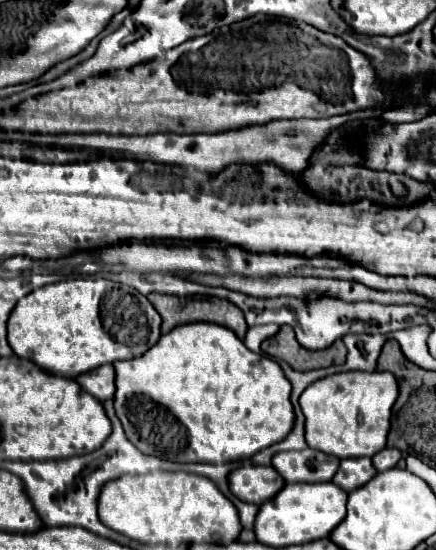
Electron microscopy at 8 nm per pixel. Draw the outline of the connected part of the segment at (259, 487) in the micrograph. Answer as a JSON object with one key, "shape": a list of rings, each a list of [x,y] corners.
{"shape":[[[251,465],[235,469],[229,475],[229,487],[235,497],[261,505],[267,499],[273,499],[285,487],[285,481],[273,467]]]}

